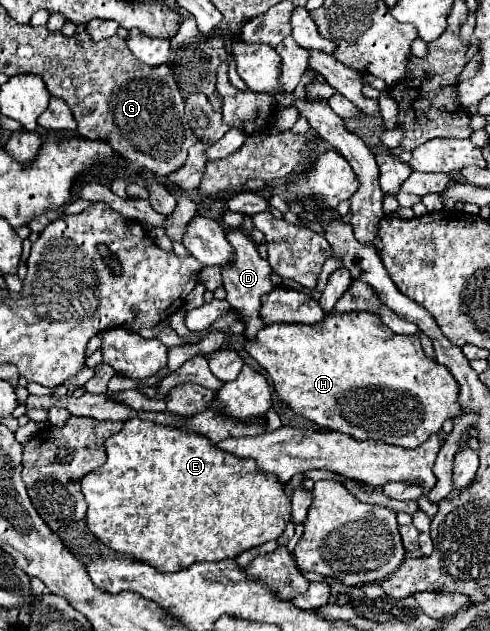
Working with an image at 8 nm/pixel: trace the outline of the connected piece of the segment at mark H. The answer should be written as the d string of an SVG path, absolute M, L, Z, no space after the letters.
M330 312L330 314L326 314L326 318L322 322L310 324L310 326L308 324L268 324L262 330L258 330L254 340L246 340L244 348L270 374L270 378L274 382L274 390L296 414L302 414L304 418L316 422L320 428L350 434L356 440L378 440L378 442L386 442L386 444L394 444L394 446L402 446L402 448L418 448L430 434L440 430L440 426L446 418L456 418L462 414L462 408L456 402L458 384L454 382L454 376L446 370L446 366L430 360L424 354L418 336L394 334L392 330L386 330L386 326L382 326L382 320L376 314L370 314L370 312L344 312L344 314Z

